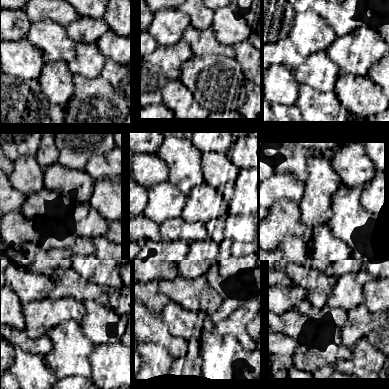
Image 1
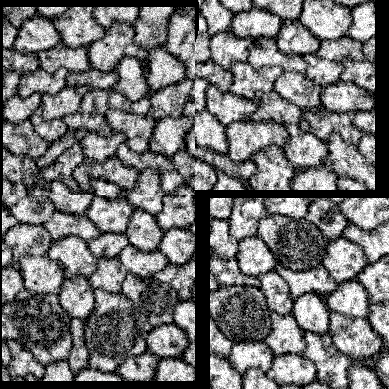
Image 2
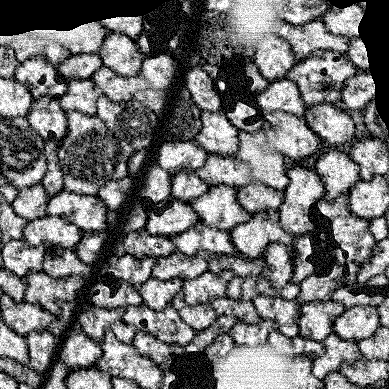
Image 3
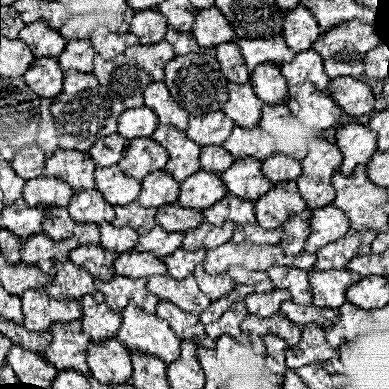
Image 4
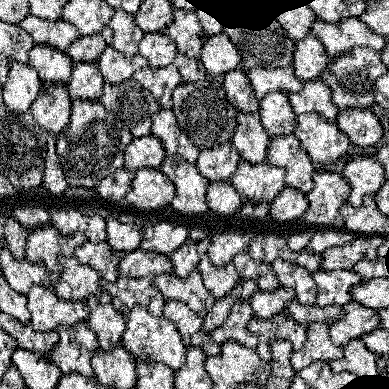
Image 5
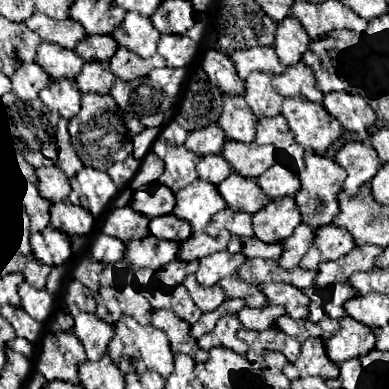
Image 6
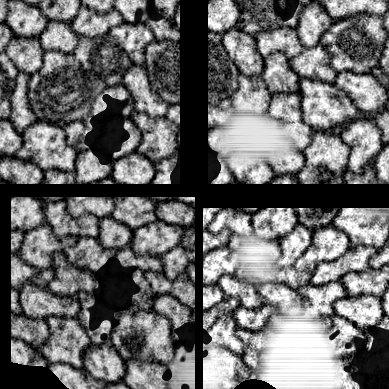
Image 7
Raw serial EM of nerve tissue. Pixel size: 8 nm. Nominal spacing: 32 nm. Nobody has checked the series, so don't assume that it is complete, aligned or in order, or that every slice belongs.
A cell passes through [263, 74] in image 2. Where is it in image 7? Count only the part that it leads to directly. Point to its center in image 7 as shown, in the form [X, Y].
[38, 247]

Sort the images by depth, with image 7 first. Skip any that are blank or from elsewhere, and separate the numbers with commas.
7, 6, 5, 4, 3, 2, 1

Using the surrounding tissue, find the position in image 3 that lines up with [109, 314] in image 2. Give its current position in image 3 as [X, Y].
[85, 136]

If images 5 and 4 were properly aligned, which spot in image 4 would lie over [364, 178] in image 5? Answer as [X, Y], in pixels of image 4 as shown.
[357, 150]

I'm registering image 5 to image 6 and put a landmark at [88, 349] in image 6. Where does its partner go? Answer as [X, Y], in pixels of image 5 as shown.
[103, 343]

